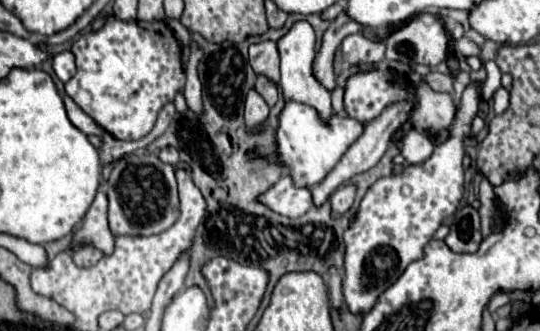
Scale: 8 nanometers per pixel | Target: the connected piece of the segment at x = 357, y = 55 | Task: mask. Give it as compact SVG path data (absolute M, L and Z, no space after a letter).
M353 33L343 39L341 51L351 65L373 65L383 61L385 43L379 39L371 39L363 33Z

